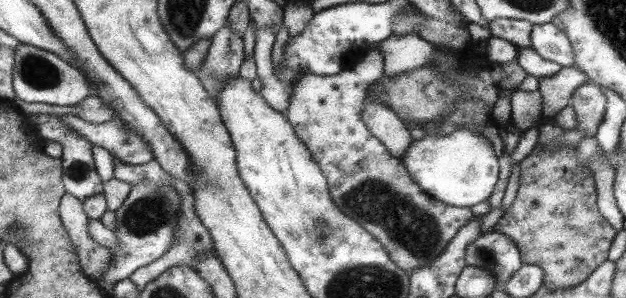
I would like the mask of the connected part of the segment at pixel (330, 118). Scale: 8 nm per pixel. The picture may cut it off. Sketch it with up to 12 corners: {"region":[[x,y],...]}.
{"region":[[383,57],[304,73],[286,120],[332,203],[411,271],[474,217],[360,119]]}

